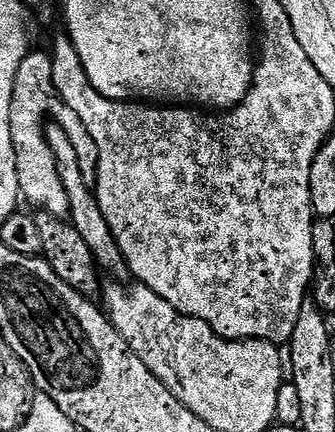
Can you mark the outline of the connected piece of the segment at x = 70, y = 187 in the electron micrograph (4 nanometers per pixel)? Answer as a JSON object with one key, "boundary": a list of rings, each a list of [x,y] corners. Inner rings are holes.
{"boundary":[[[56,123],[46,124],[45,138],[47,147],[51,147],[51,155],[55,155],[55,167],[59,171],[59,179],[63,179],[63,187],[67,191],[68,220],[73,222],[75,231],[79,231],[79,236],[85,240],[87,247],[91,247],[98,266],[102,270],[110,269],[117,276],[114,278],[121,279],[121,276],[126,276],[127,273],[125,257],[119,251],[119,243],[115,243],[115,235],[111,235],[111,227],[107,227],[107,219],[103,219],[103,211],[97,202],[94,186],[89,185],[83,177],[79,158],[75,153],[75,144],[68,139],[63,127]]]}

